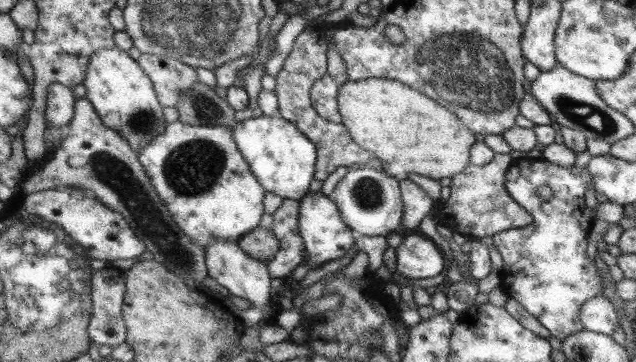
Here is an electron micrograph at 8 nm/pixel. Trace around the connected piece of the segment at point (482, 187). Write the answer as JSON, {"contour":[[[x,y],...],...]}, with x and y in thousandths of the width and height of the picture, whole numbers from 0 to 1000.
{"contour":[[[778,423],[766,453],[747,459],[736,448],[722,481],[708,492],[708,533],[703,552],[687,558],[682,586],[686,613],[697,619],[712,644],[734,652],[737,660],[775,652],[789,635],[829,624],[835,613],[835,597],[797,536],[791,517],[794,470],[805,445],[800,423]]]}

